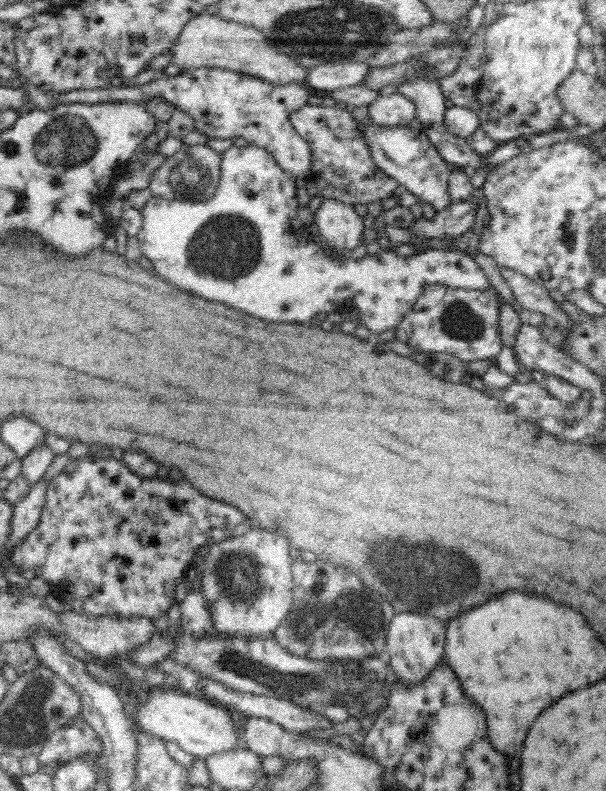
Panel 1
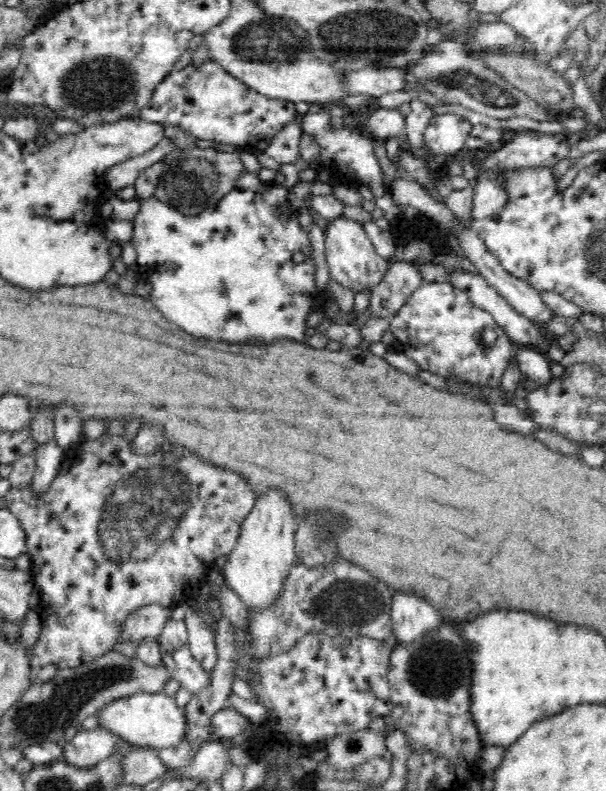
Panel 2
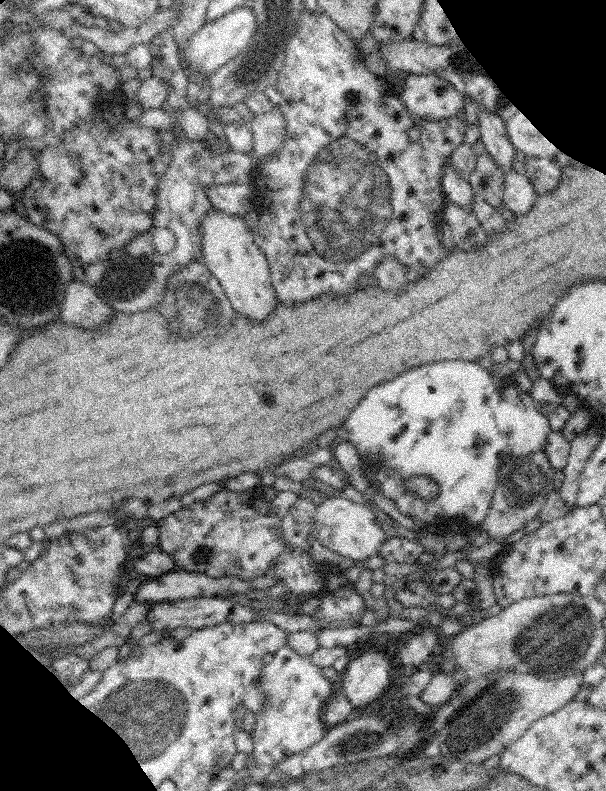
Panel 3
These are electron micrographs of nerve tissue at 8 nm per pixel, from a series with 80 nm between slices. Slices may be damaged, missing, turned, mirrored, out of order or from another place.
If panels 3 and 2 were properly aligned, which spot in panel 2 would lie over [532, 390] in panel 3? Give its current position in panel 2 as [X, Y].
[124, 249]

